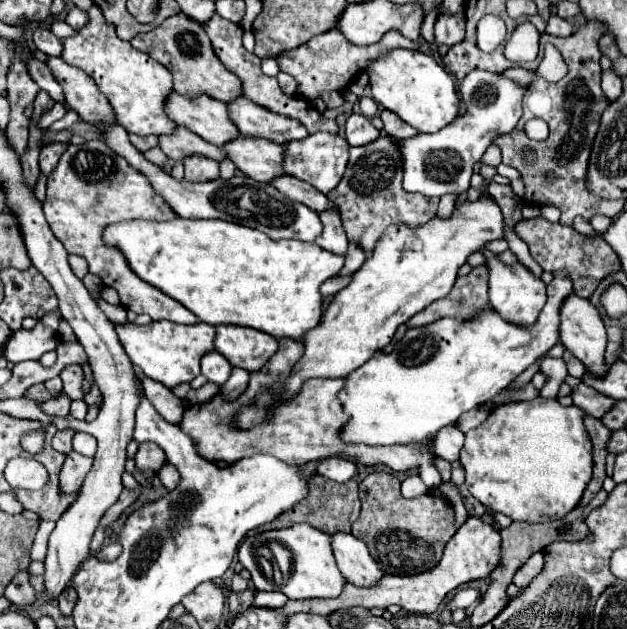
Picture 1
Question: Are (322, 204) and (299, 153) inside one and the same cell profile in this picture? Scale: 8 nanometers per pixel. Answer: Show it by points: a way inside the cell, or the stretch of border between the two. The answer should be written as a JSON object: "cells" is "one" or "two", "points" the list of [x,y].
{"cells":"two","points":[[284,173],[303,180],[303,182],[308,182],[319,190],[320,193],[327,195]]}

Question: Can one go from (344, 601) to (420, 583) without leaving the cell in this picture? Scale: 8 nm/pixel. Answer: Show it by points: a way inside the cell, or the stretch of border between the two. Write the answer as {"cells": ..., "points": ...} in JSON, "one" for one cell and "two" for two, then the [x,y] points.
{"cells":"one","points":[[375,597]]}

